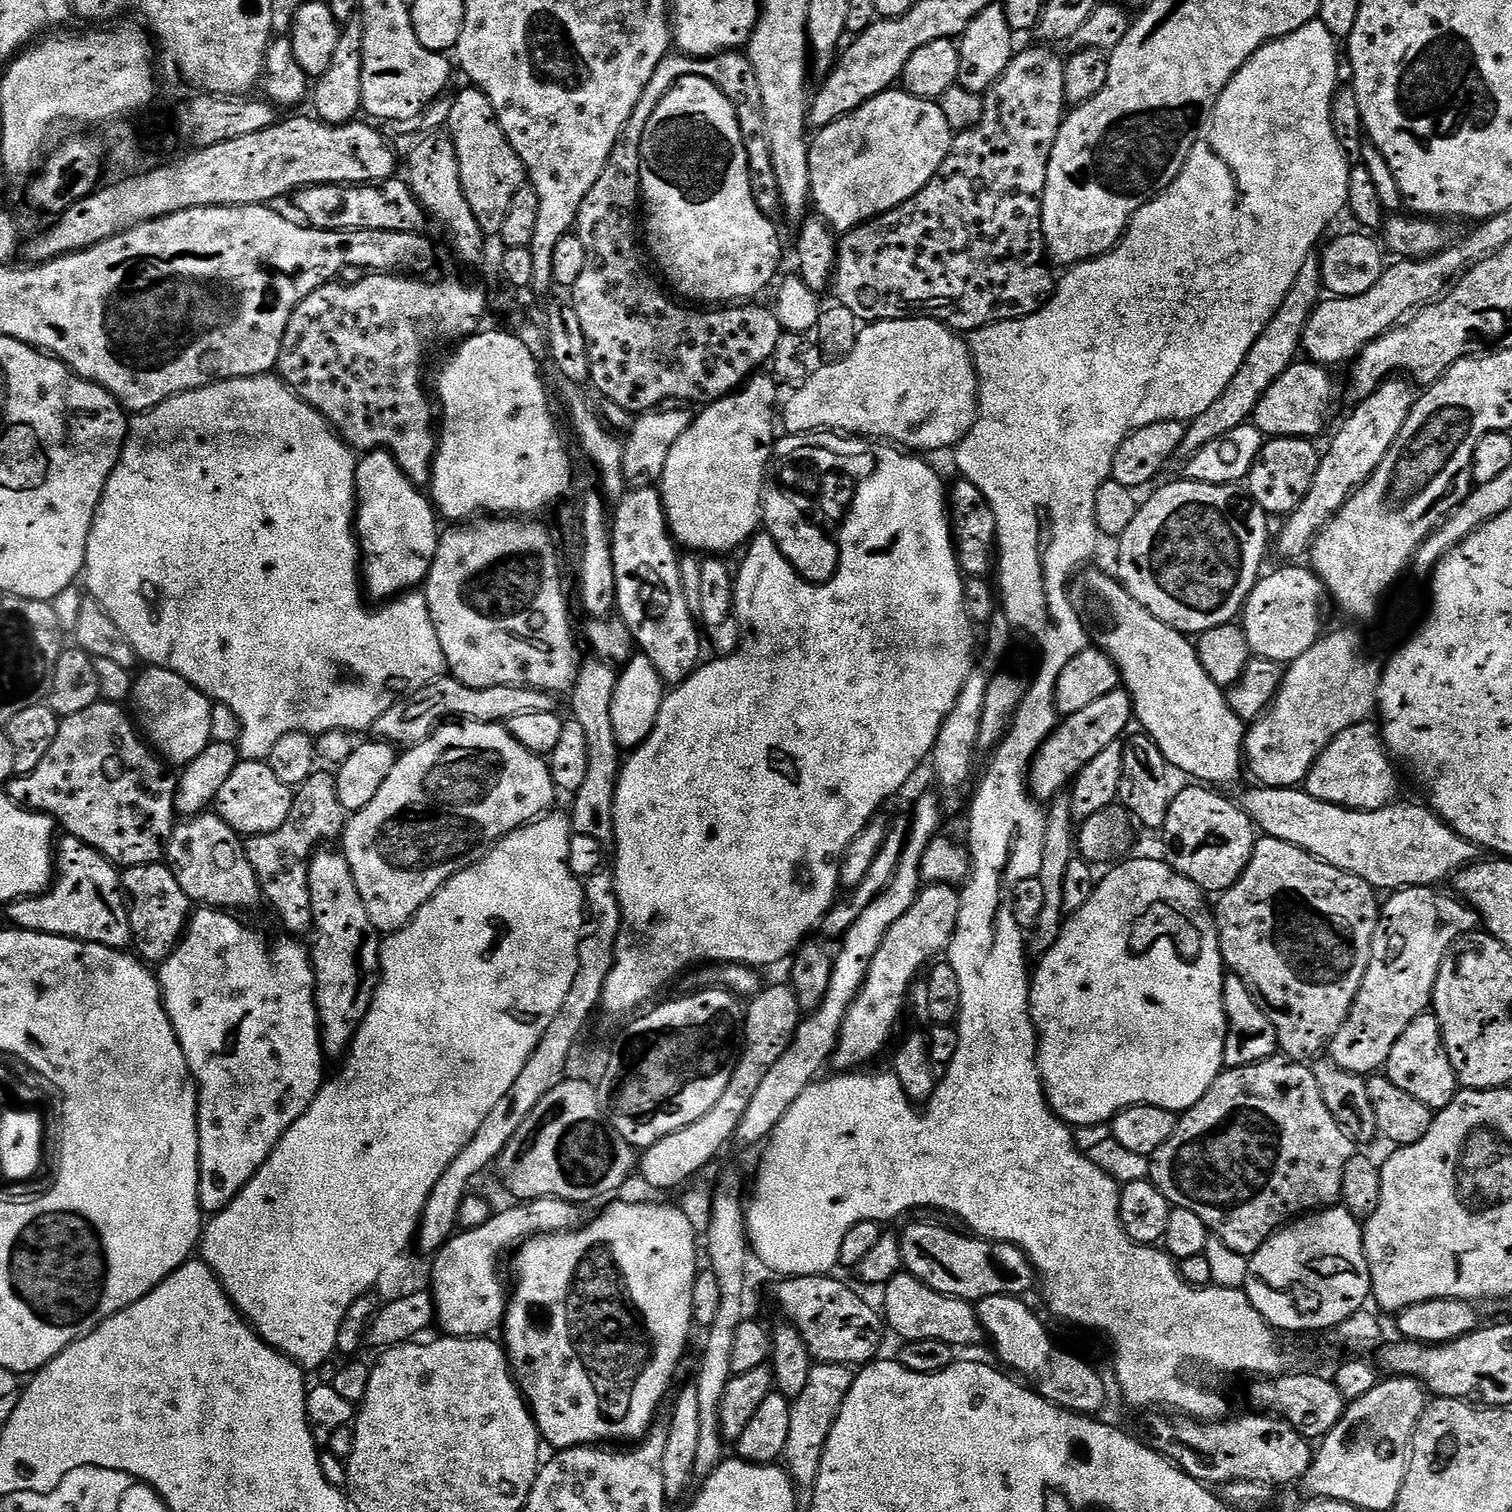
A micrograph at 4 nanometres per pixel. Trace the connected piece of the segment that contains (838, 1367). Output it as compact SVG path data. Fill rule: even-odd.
M813 1363L805 1389L796 1400L791 1401L790 1435L786 1438L786 1450L782 1460L793 1484L799 1489L798 1500L801 1505L807 1506L812 1502L812 1489L818 1482L826 1442L830 1438L830 1430L842 1410L842 1402L846 1398L846 1394L850 1394L853 1379L853 1369L847 1364Z

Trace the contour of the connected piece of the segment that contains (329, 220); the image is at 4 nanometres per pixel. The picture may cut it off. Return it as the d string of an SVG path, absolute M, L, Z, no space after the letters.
M393 178L374 184L313 184L295 193L296 208L313 228L342 230L386 230L423 233L430 217L411 187L403 179Z

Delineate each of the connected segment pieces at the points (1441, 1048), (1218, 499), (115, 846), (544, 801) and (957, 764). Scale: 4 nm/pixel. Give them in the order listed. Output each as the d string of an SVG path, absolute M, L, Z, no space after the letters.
M1425 1014L1414 1018L1414 1022L1402 1030L1402 1038L1398 1038L1398 1042L1394 1042L1394 1050L1390 1050L1386 1074L1394 1086L1406 1090L1406 1094L1418 1098L1418 1102L1427 1108L1439 1110L1450 1106L1458 1091L1458 1081L1435 1015Z
M1177 478L1173 484L1162 485L1137 507L1134 522L1118 538L1120 553L1116 556L1115 575L1158 622L1166 622L1166 626L1185 634L1214 630L1214 626L1233 623L1243 613L1244 603L1262 575L1264 555L1268 548L1270 552L1268 520L1270 516L1264 507L1239 487Z
M98 702L78 714L63 717L46 758L42 758L30 774L9 780L6 791L21 808L52 817L59 827L60 824L64 827L67 835L94 846L107 860L127 870L143 864L158 864L165 859L178 817L176 780L168 773L169 765L145 743L137 725L128 721L124 710L118 704Z
M461 719L459 722L445 722L436 729L432 735L428 736L421 744L415 744L407 749L397 759L394 770L390 770L386 782L382 782L382 790L374 794L374 799L370 801L370 806L362 810L351 813L350 819L345 823L342 833L342 851L344 857L350 862L350 870L354 874L354 882L362 894L362 902L370 914L370 922L375 926L377 932L381 934L391 934L400 928L405 928L413 916L434 898L434 894L444 885L450 877L466 870L470 866L479 864L484 858L485 850L492 847L503 838L509 836L514 830L518 830L524 824L530 824L534 820L539 820L541 816L549 811L548 808L558 797L558 789L547 763L541 757L535 756L518 738L514 738L508 733L504 724L487 724L477 720Z
M973 670L966 678L962 690L958 694L958 702L954 702L954 710L946 714L946 722L938 730L938 738L932 747L930 765L936 771L936 780L948 792L956 792L968 784L972 776L972 759L978 753L980 731L982 730L982 710L986 706L986 690L989 677L983 676L980 670Z

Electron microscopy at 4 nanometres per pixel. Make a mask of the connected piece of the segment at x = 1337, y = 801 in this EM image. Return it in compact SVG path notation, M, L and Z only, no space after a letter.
M1372 723L1355 724L1332 739L1330 746L1326 746L1308 771L1306 790L1310 795L1327 804L1352 808L1356 812L1373 812L1393 803L1395 796L1392 795L1396 792L1393 761L1385 745L1381 725Z

